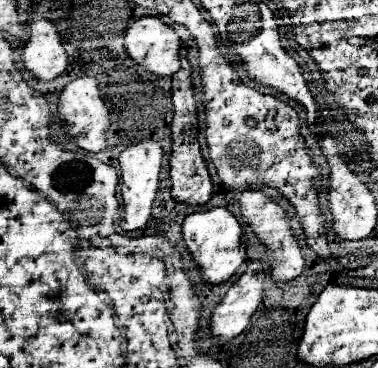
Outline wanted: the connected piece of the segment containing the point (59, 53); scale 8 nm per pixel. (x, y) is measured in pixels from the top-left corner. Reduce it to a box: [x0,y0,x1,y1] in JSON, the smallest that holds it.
[22,19,68,81]

